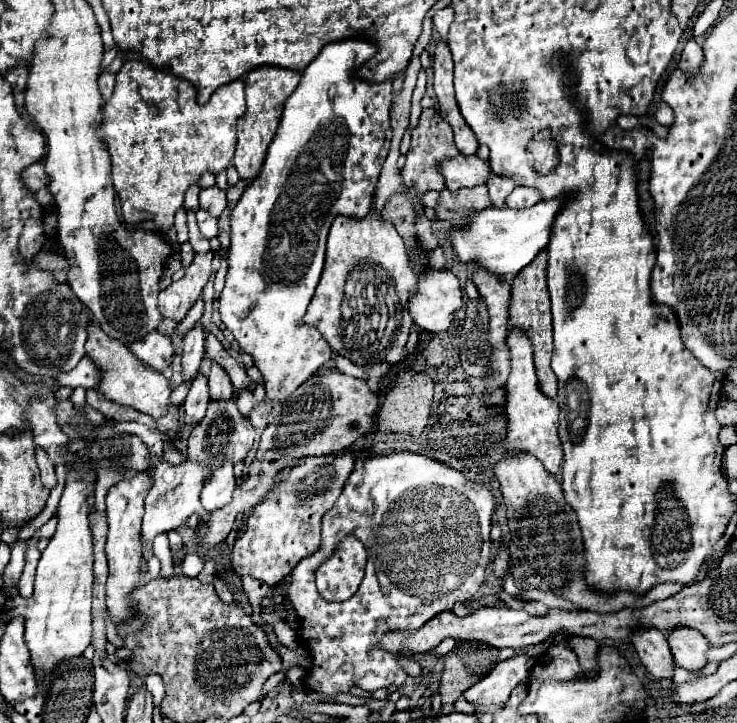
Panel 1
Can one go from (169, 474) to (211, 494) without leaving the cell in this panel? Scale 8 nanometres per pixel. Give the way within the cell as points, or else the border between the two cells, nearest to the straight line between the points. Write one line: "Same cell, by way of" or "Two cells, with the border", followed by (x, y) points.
Two cells, with the border (205, 485), (200, 495), (200, 501), (203, 505), (203, 508), (207, 510), (208, 513)

